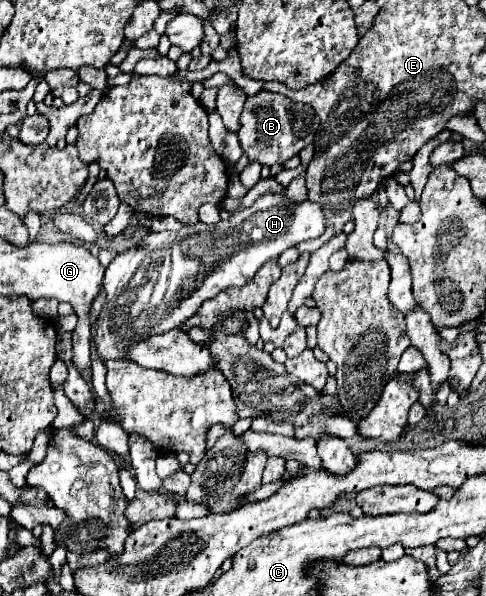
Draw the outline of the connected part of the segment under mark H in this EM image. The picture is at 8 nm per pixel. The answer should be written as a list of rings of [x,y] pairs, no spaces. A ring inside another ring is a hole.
[[[262,195],[256,199],[252,207],[236,215],[230,215],[226,219],[220,219],[214,225],[196,223],[196,225],[184,225],[180,231],[162,231],[142,237],[132,249],[126,249],[124,253],[116,255],[114,261],[106,267],[106,275],[102,283],[106,291],[106,301],[96,319],[96,335],[94,335],[98,359],[102,363],[110,359],[124,359],[128,349],[140,341],[146,341],[146,337],[178,329],[184,321],[188,321],[196,313],[196,309],[200,309],[200,305],[206,299],[212,299],[214,295],[218,295],[228,287],[246,285],[264,263],[278,259],[278,255],[288,247],[320,237],[324,233],[324,223],[326,219],[318,205],[312,205],[308,201],[304,205],[288,205],[288,199],[284,195]],[[184,245],[202,245],[202,257],[194,257],[192,253],[186,253]]]

